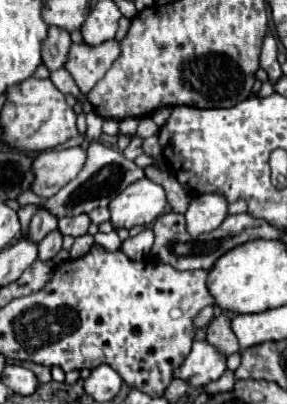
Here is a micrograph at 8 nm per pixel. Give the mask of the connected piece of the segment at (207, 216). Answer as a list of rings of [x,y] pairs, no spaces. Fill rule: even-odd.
[[[221,194],[195,196],[185,212],[187,230],[193,238],[215,230],[227,218],[227,200]]]

